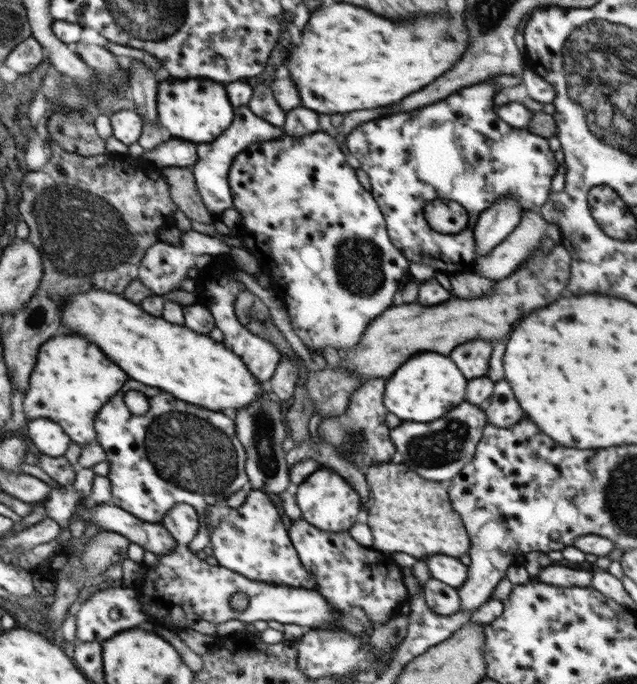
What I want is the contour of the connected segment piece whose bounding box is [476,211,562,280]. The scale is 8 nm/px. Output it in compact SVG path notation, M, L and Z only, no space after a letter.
M523 211L518 226L490 254L476 260L476 272L484 278L498 280L512 274L524 258L535 252L544 235L555 243L561 242L561 233L555 224L544 220L539 211Z

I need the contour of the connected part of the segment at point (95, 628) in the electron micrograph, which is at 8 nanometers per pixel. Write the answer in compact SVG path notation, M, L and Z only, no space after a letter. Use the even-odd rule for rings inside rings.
M126 586L105 588L90 595L90 598L80 606L76 615L76 640L73 644L74 646L84 642L102 644L119 633L141 627L148 620L149 616L143 610L143 603L139 602L138 593L134 588Z

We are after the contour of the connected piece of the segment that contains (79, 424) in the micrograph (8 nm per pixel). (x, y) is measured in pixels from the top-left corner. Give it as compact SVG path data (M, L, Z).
M58 336L39 348L38 364L31 373L30 388L25 392L23 408L29 420L46 418L59 423L63 430L84 448L96 442L94 418L104 400L112 398L128 380L116 364L112 364L94 344L86 344L80 336Z

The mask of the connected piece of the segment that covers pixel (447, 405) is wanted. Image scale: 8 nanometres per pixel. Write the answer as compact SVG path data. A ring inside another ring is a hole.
M424 352L402 364L396 374L386 382L384 406L398 418L412 422L432 422L442 418L448 410L466 400L468 380L456 368L456 364L442 354Z

